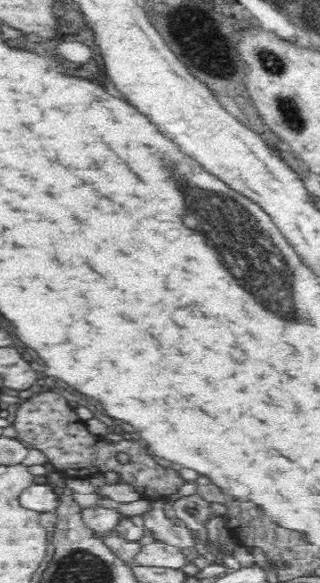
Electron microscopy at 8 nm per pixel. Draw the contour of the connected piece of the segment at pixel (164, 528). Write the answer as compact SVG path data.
M151 501L154 506L151 512L143 514L144 528L147 533L164 542L187 552L186 548L195 548L199 542L195 532L181 524L181 519L167 518L163 510L164 501Z

